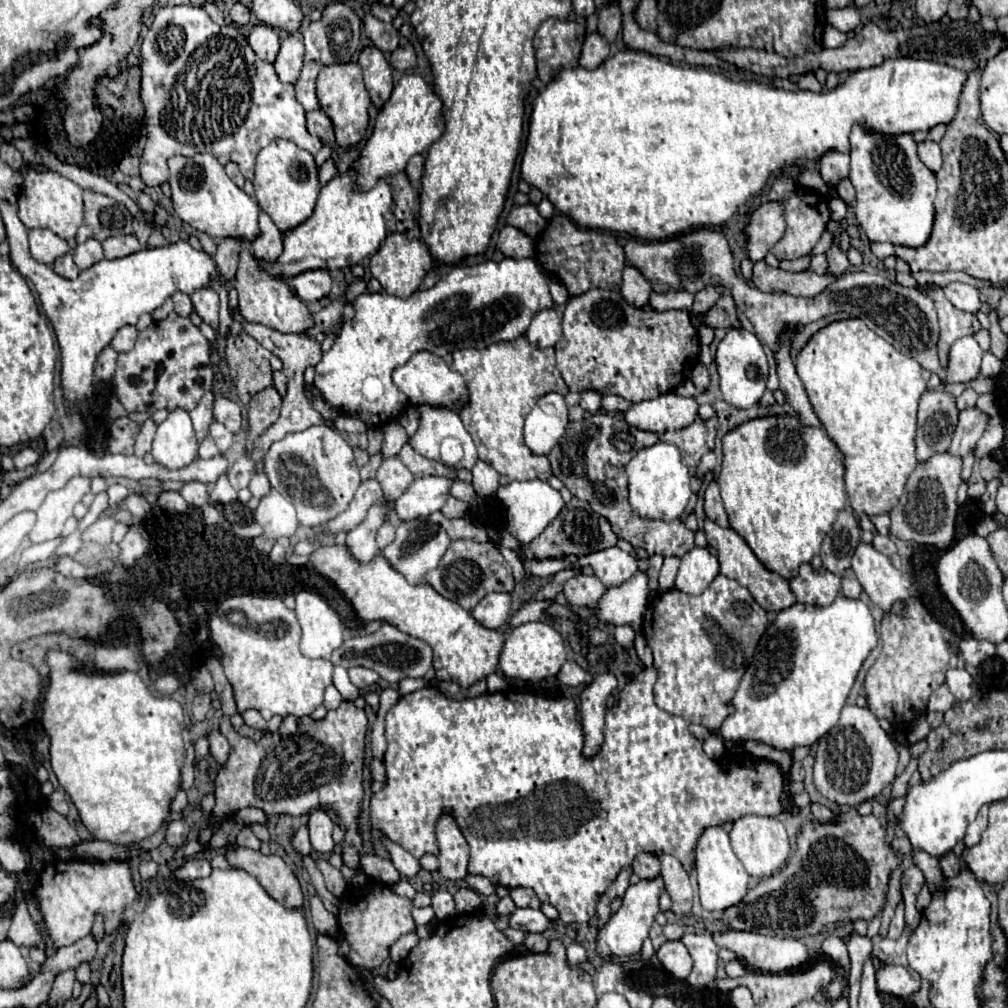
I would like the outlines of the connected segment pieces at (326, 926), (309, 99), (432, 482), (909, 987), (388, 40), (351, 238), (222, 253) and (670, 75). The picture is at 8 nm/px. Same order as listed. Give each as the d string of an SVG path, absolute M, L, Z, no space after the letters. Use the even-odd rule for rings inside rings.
M314 894L310 898L310 912L312 912L312 922L314 922L314 928L320 932L320 934L328 934L328 936L336 936L338 934L338 922L336 922L336 916L330 914L320 896Z
M310 62L304 66L298 82L296 82L296 100L306 108L306 110L316 110L318 100L316 100L316 76L320 72L318 62Z
M424 476L416 478L404 494L394 502L394 512L400 520L414 520L420 516L430 516L440 510L448 500L450 480L440 476Z
M882 964L876 968L876 990L894 994L894 996L910 996L920 988L920 982L910 976L910 972L896 964Z
M370 12L364 16L362 24L364 24L366 36L372 40L372 44L374 44L376 48L392 52L392 50L398 46L398 30L394 30L392 24L386 24L386 22L378 20L378 18L372 16Z
M352 168L348 172L336 174L326 186L322 186L314 214L284 234L284 252L274 264L260 266L276 278L294 278L306 270L334 270L358 264L362 258L372 256L380 244L386 240L388 222L386 214L392 212L394 196L390 184L380 178L374 188L360 190L358 172Z
M224 238L218 244L218 252L214 254L214 264L216 264L216 272L218 278L228 284L234 280L236 274L236 266L238 266L238 254L244 248L244 244L236 238Z
M620 50L612 56L608 56L598 68L588 70L582 66L576 68L562 68L556 74L556 80L550 80L542 92L532 100L532 114L530 114L530 126L528 126L528 138L526 148L520 164L520 176L530 186L536 186L562 214L566 214L570 220L574 220L582 228L596 228L596 230L610 230L610 232L626 232L636 238L644 240L666 240L680 232L688 232L702 226L718 226L730 220L736 210L748 202L750 196L756 196L764 190L768 182L770 172L782 170L784 164L792 164L798 158L814 160L820 158L826 150L840 150L850 152L848 136L854 122L860 122L868 126L872 132L882 134L904 134L904 132L916 132L924 130L928 132L936 124L950 124L956 116L956 108L960 104L960 92L964 88L964 80L968 78L968 72L952 68L948 64L932 62L932 60L918 60L918 58L896 58L896 60L884 60L882 66L856 70L848 76L846 82L842 82L838 88L830 92L786 92L780 88L770 88L758 82L734 82L726 76L706 70L706 68L688 68L686 64L674 64L665 57L658 57L639 50Z

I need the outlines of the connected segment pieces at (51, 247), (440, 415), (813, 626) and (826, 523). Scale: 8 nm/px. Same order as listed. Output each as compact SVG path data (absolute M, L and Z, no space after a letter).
M30 230L28 236L30 236L32 258L46 266L50 266L56 258L60 258L72 250L68 240L56 236L50 230Z
M418 406L420 412L420 426L414 436L408 438L408 444L422 454L424 458L430 460L440 460L440 444L446 436L460 438L462 448L464 448L464 458L454 466L456 470L472 470L474 464L478 462L478 452L476 446L466 432L460 416L456 412L450 412L446 408L432 408L432 406Z
M836 596L836 600L830 604L830 606L808 606L808 604L794 604L782 612L776 614L776 620L768 626L768 630L762 634L760 642L758 642L758 648L756 648L756 654L750 662L750 666L746 668L746 674L742 676L742 682L740 682L740 688L738 692L734 694L734 708L736 712L732 716L728 716L724 720L724 724L720 727L718 733L723 740L730 740L730 742L742 742L742 740L758 740L758 742L764 742L772 748L778 748L778 750L792 750L796 746L812 746L816 740L820 740L820 736L824 736L836 722L838 722L838 712L846 706L846 700L848 700L848 694L856 682L856 676L862 668L862 662L866 660L866 656L872 652L872 648L876 648L878 644L878 636L876 636L876 624L874 624L874 618L872 618L872 612L868 608L868 604L864 604L860 598L846 598L846 596Z
M796 414L752 418L726 432L722 446L724 460L718 486L730 516L730 526L748 542L748 546L768 570L780 574L782 578L796 576L802 562L810 562L816 554L820 554L826 532L832 528L836 514L846 504L846 468L842 452L822 426L804 426Z

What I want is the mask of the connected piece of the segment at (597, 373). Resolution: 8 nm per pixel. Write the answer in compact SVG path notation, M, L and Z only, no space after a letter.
M592 288L584 292L584 296L570 298L562 318L562 330L564 330L562 340L554 348L556 348L556 366L562 372L566 386L572 392L594 388L604 396L606 394L622 396L632 404L642 400L654 400L660 394L676 390L682 382L690 378L700 352L698 330L692 324L690 314L686 310L656 312L650 306L634 308L620 296L620 292L614 290Z

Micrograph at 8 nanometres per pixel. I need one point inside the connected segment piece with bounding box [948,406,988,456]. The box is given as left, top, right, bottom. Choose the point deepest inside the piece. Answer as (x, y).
(972, 423)

